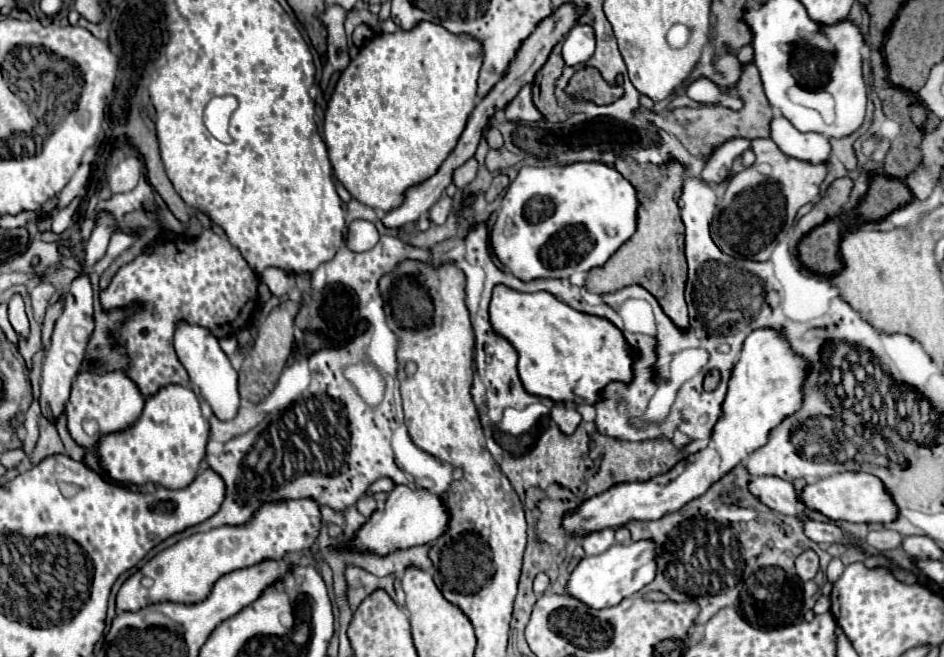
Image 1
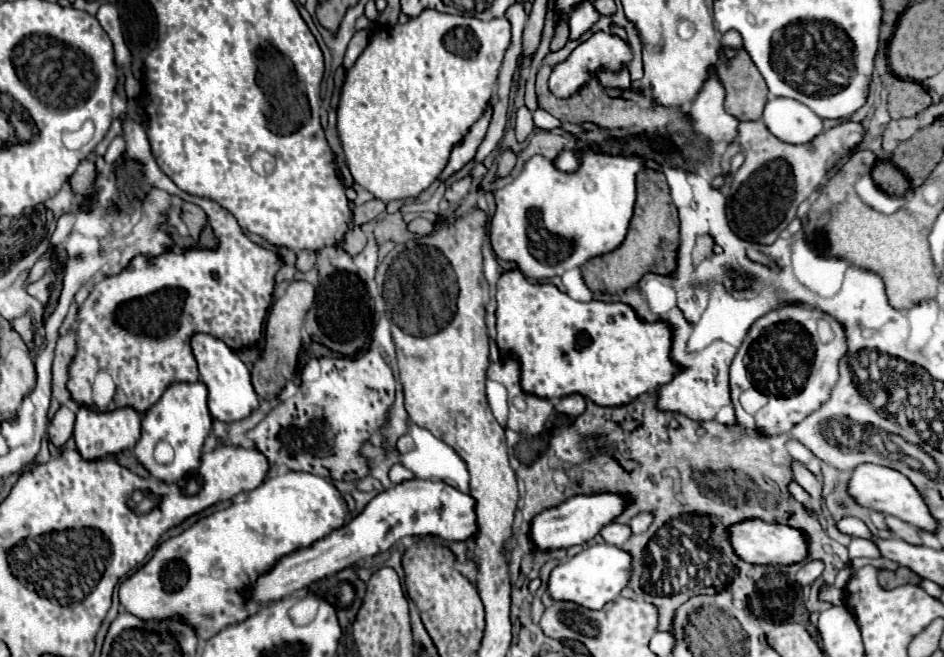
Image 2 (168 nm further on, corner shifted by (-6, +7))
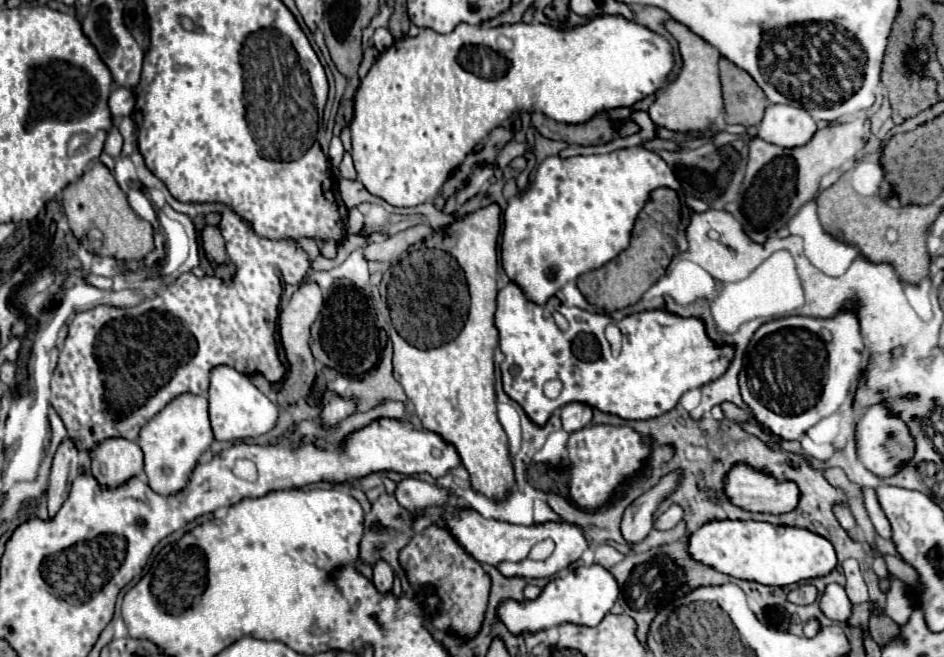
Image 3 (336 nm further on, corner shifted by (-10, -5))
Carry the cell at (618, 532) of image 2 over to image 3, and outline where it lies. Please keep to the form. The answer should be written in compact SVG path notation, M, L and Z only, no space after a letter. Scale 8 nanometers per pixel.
M670 473L670 475L662 477L662 483L652 487L648 493L640 495L626 509L626 515L622 519L622 537L626 539L626 543L638 545L652 531L652 523L654 523L652 515L654 515L654 511L658 509L662 499L670 491L674 491L676 485L678 485L678 473Z

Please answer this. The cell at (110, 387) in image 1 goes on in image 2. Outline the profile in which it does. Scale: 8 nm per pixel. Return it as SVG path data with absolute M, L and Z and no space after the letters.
M80 407L76 413L76 427L74 427L74 441L80 451L80 455L90 459L102 459L108 455L118 455L126 449L132 449L140 435L140 415L126 407L126 409L114 409L108 413L96 413L88 407Z

